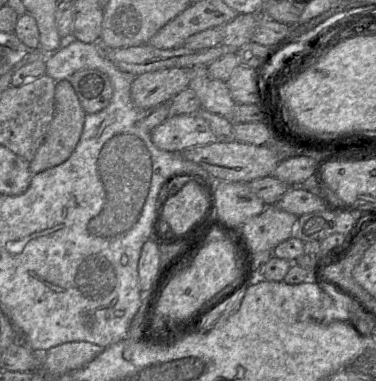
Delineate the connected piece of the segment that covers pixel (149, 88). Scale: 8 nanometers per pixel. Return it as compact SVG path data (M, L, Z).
M170 68L136 76L131 86L131 98L140 110L168 103L189 87L193 68Z

